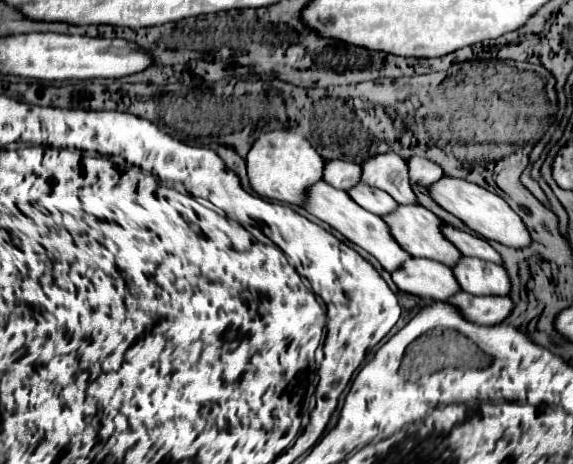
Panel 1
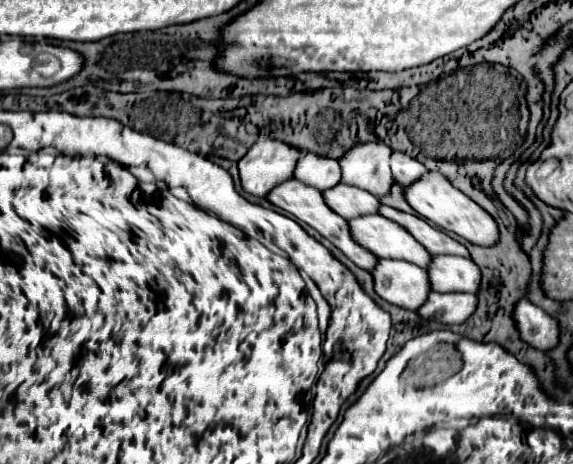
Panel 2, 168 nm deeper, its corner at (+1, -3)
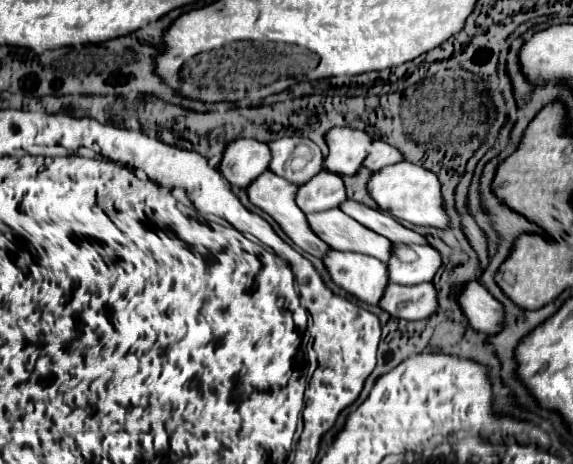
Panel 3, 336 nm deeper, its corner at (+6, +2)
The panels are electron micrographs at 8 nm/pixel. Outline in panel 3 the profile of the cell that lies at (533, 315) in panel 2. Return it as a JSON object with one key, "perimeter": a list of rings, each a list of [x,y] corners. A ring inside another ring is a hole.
{"perimeter":[[[476,281],[462,285],[460,289],[460,309],[468,319],[470,327],[480,333],[496,333],[504,319],[502,305]]]}

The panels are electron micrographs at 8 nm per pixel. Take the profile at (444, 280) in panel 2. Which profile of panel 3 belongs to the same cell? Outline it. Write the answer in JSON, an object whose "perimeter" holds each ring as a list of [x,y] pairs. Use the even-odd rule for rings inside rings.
{"perimeter":[[[410,245],[410,249],[416,253],[416,259],[406,263],[400,261],[396,255],[392,255],[386,261],[388,279],[398,285],[416,285],[432,281],[436,271],[440,269],[440,255],[428,245]]]}

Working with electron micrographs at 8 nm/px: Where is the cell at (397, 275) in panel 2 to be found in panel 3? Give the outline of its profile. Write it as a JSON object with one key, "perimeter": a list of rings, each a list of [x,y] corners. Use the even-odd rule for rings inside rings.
{"perimeter":[[[328,251],[322,263],[338,287],[368,305],[378,305],[384,287],[390,283],[384,263],[368,255]]]}

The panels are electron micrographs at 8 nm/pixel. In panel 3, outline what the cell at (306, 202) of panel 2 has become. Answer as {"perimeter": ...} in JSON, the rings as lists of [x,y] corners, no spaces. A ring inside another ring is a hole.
{"perimeter":[[[264,171],[256,181],[252,181],[246,189],[248,193],[248,199],[252,205],[256,205],[258,209],[262,209],[268,217],[272,217],[280,227],[282,231],[290,237],[292,245],[304,253],[310,253],[314,257],[324,257],[328,247],[324,247],[324,243],[320,243],[320,239],[316,239],[316,235],[312,235],[312,231],[308,231],[308,221],[306,221],[306,215],[296,209],[296,203],[294,203],[294,197],[296,197],[296,187],[294,183],[288,183],[286,179],[280,179],[278,175],[274,175],[272,171]]]}

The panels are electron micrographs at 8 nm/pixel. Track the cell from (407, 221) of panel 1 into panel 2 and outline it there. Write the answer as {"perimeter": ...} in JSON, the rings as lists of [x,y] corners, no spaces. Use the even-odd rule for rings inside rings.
{"perimeter":[[[381,214],[359,216],[349,220],[349,224],[353,228],[353,238],[379,258],[405,260],[421,268],[427,268],[431,262],[431,254],[409,234],[407,228]]]}

